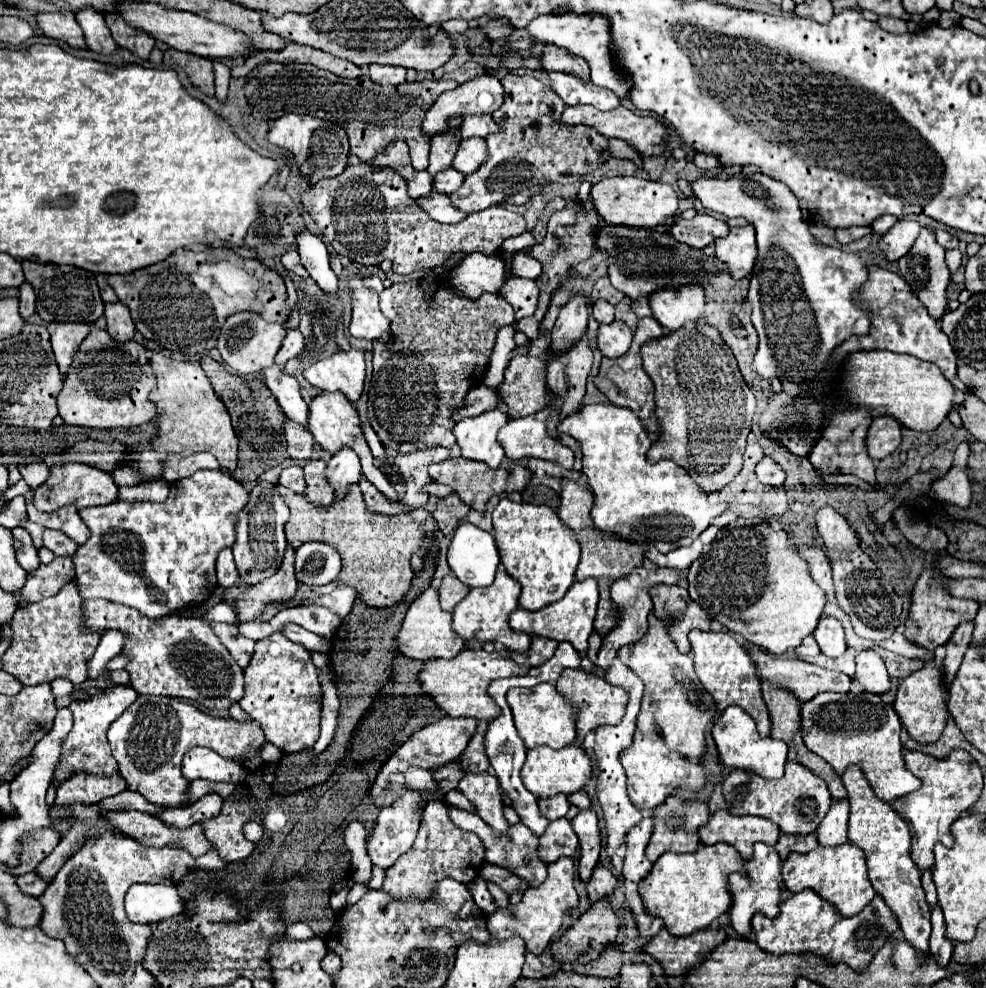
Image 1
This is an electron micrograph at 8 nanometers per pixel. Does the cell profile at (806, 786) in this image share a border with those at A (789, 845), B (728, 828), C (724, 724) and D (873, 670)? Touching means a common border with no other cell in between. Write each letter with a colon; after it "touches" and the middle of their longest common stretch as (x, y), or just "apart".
A: touches (797, 833)
B: touches (756, 815)
C: touches (758, 774)
D: apart

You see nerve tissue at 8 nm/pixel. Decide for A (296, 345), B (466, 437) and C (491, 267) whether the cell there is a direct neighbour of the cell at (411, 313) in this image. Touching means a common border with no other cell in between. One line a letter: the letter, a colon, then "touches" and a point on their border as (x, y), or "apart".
A: apart
B: touches (453, 433)
C: touches (465, 295)

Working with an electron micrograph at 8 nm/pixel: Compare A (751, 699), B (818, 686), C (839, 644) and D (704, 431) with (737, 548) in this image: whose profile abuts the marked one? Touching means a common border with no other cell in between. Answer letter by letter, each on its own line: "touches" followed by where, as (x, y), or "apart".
A: touches (734, 632)
B: touches (773, 653)
C: touches (817, 625)
D: apart

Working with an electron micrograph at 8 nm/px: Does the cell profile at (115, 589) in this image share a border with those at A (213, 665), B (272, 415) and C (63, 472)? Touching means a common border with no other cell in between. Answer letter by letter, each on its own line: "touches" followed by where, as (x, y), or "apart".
A: touches (129, 607)
B: touches (236, 479)
C: touches (96, 505)

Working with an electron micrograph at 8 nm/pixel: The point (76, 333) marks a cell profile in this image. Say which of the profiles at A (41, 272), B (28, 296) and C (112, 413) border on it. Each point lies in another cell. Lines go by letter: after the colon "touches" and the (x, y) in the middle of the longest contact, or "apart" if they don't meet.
A: touches (72, 321)
B: apart
C: touches (76, 350)

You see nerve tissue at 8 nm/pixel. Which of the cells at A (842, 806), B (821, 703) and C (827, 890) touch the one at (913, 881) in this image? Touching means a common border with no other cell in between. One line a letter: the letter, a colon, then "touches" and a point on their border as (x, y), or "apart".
A: touches (848, 817)
B: touches (867, 780)
C: touches (866, 864)

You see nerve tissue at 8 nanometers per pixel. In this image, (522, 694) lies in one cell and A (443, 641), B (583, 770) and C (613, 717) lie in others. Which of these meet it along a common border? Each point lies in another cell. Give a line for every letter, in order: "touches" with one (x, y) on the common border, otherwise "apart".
A: apart
B: touches (551, 747)
C: touches (573, 704)

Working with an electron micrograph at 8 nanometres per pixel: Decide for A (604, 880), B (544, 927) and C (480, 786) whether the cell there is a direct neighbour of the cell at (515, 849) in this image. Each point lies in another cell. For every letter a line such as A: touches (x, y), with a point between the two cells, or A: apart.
A: apart
B: touches (544, 880)
C: touches (489, 825)

